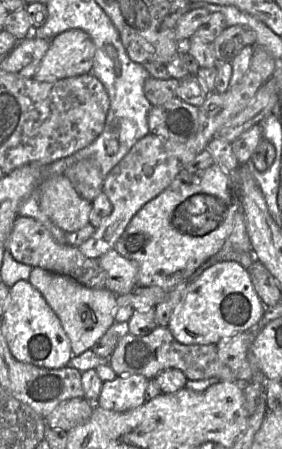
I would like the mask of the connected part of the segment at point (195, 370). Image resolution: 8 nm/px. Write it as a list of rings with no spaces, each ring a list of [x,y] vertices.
[[[157,326],[146,336],[137,336],[125,332],[109,357],[108,364],[117,376],[142,375],[153,380],[164,370],[178,369],[183,372],[188,380],[216,378],[220,381],[235,383],[243,390],[248,383],[238,380],[231,370],[220,361],[216,345],[182,344],[173,337],[167,327],[161,326]]]

